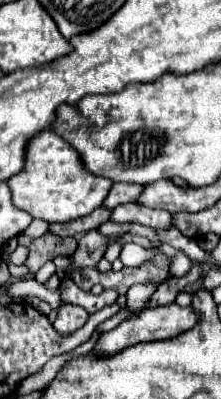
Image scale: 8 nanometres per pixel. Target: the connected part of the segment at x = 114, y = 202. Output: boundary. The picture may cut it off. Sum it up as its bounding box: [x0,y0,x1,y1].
[103,183,141,209]

